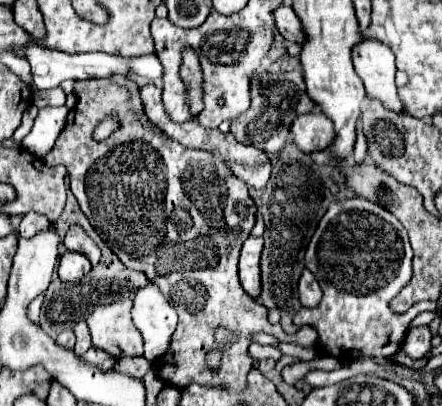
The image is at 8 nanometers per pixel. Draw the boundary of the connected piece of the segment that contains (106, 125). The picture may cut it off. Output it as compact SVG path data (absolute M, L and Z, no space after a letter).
M106 116L106 118L96 126L92 138L94 138L96 142L102 142L102 140L106 140L112 132L116 132L118 128L120 128L120 120L118 120L118 116Z

